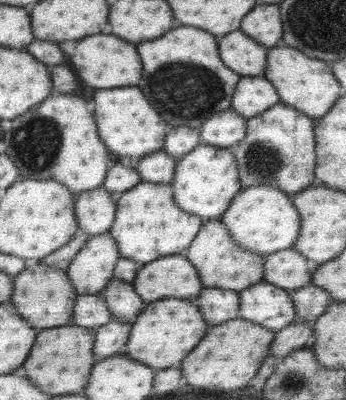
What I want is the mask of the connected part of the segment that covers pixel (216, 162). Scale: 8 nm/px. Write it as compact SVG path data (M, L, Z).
M199 144L183 158L177 159L174 178L170 183L173 201L185 213L199 217L202 222L220 219L227 212L227 206L242 190L236 157L228 148Z

